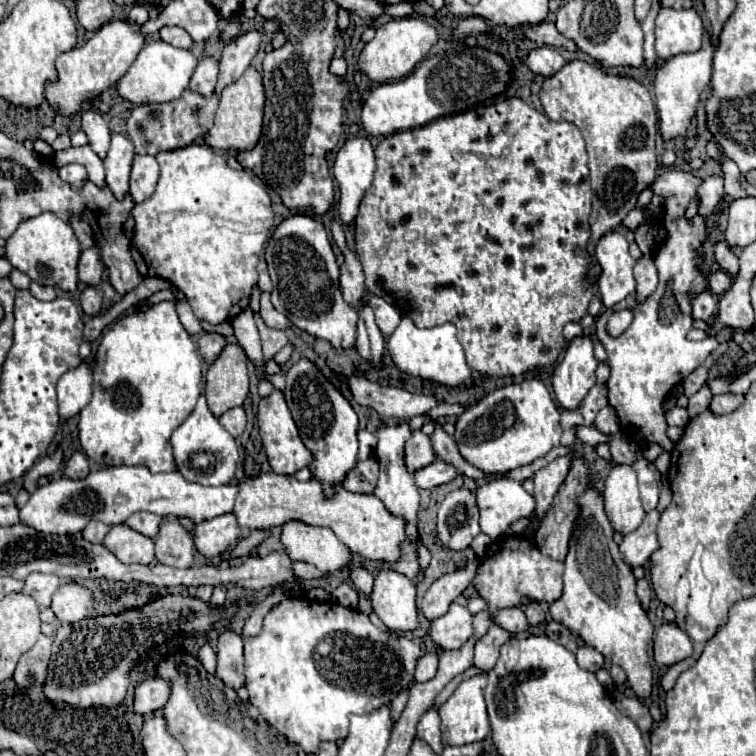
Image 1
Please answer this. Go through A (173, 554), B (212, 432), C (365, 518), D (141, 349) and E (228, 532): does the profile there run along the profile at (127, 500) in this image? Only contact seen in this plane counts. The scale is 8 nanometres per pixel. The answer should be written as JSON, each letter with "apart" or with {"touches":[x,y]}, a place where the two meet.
{"A":{"touches":[170,517]},"B":{"touches":[201,484]},"C":{"touches":[236,497]},"D":{"touches":[137,465]},"E":{"touches":[213,517]}}

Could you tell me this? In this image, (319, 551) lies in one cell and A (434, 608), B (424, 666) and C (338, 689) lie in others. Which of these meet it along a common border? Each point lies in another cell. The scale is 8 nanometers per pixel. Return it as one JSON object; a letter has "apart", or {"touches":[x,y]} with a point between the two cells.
{"A":"apart","B":"apart","C":"apart"}

